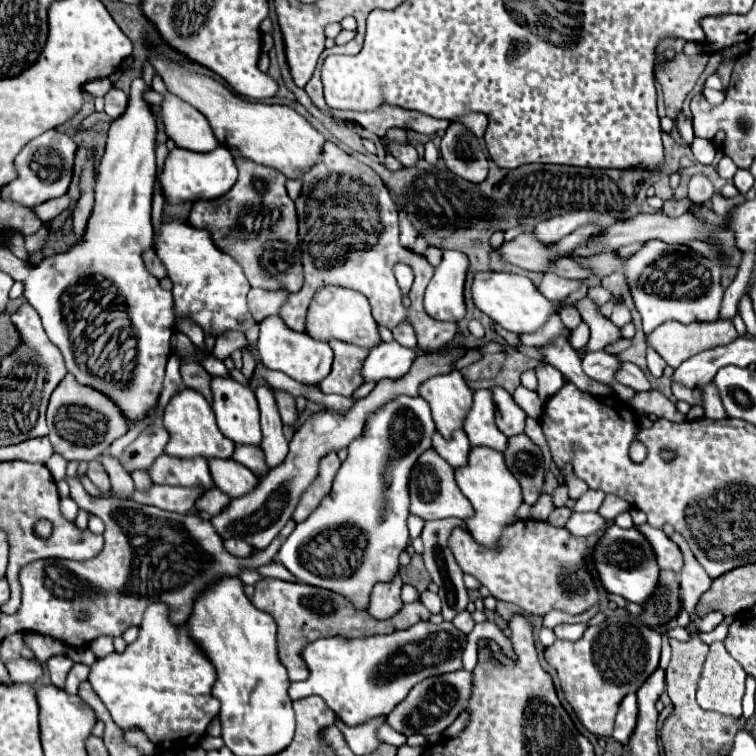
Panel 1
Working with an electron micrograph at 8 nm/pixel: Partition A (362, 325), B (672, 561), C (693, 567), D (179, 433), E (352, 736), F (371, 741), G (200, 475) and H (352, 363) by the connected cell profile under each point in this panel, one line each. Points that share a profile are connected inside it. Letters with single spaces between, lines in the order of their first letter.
A
B
C
D
E F
G
H

